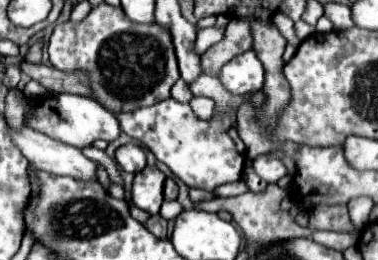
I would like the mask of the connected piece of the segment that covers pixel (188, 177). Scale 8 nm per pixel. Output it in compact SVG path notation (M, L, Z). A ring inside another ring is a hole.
M176 99L160 101L158 105L138 109L134 113L118 115L120 129L132 139L142 141L158 161L166 163L170 171L182 179L188 187L200 187L212 191L218 185L241 179L246 160L246 147L236 129L236 111L214 113L208 121L196 117L190 105Z

